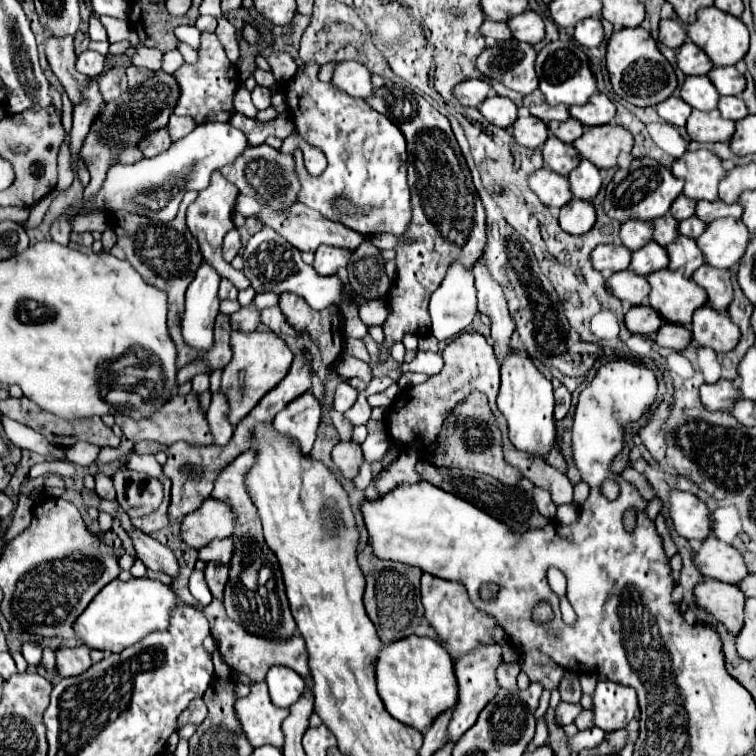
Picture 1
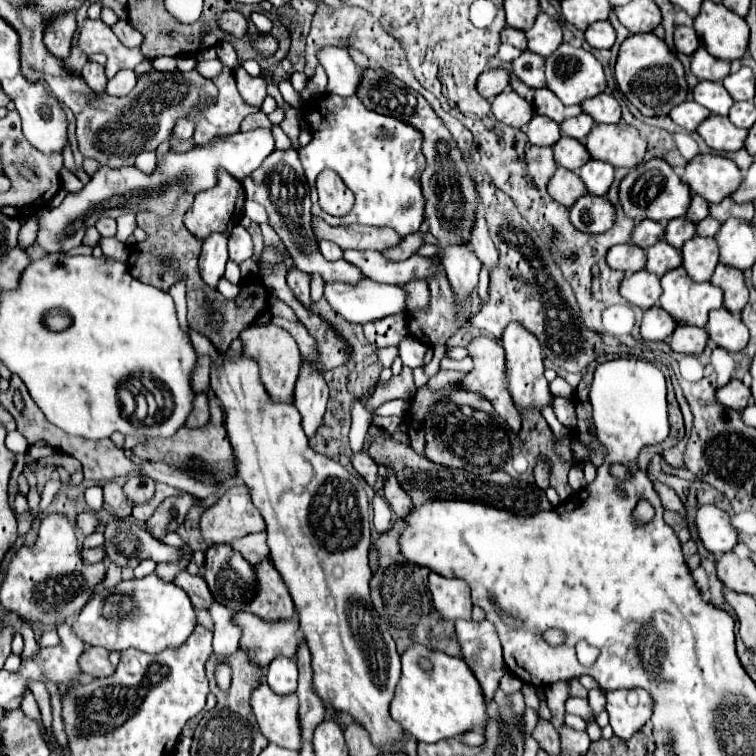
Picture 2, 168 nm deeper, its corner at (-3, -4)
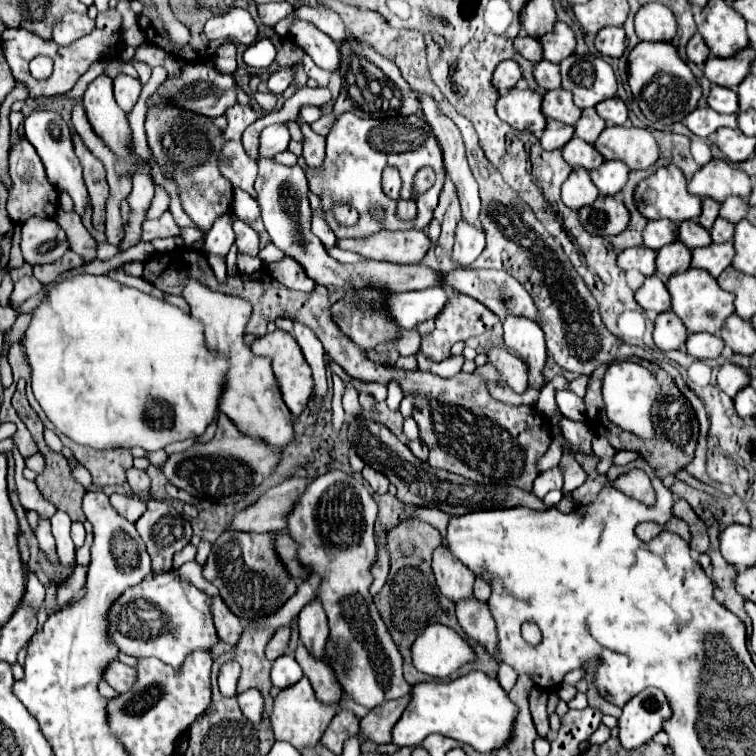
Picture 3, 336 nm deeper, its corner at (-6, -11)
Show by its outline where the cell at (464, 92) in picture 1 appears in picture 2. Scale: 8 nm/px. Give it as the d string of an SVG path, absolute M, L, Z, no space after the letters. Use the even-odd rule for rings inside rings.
M491 69L477 79L477 91L487 101L493 101L509 85L509 73L505 69Z

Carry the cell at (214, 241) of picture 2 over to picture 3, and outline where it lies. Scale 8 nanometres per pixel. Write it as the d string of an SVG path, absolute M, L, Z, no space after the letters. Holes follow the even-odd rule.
M228 212L228 216L220 216L220 220L216 220L216 224L208 230L204 242L204 250L208 254L218 254L218 256L228 254L230 246L234 244L234 232L232 232L234 220L236 220L234 212Z

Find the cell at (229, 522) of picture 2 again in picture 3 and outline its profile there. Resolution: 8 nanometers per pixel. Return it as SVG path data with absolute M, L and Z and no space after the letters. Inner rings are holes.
M288 478L270 488L252 506L238 512L230 524L240 532L278 532L286 528L286 516L298 502L312 478Z

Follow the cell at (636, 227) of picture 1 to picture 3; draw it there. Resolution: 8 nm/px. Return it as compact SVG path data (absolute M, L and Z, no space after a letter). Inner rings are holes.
M652 220L644 228L644 246L652 250L660 250L666 244L672 244L676 240L676 228L678 224L672 220Z

